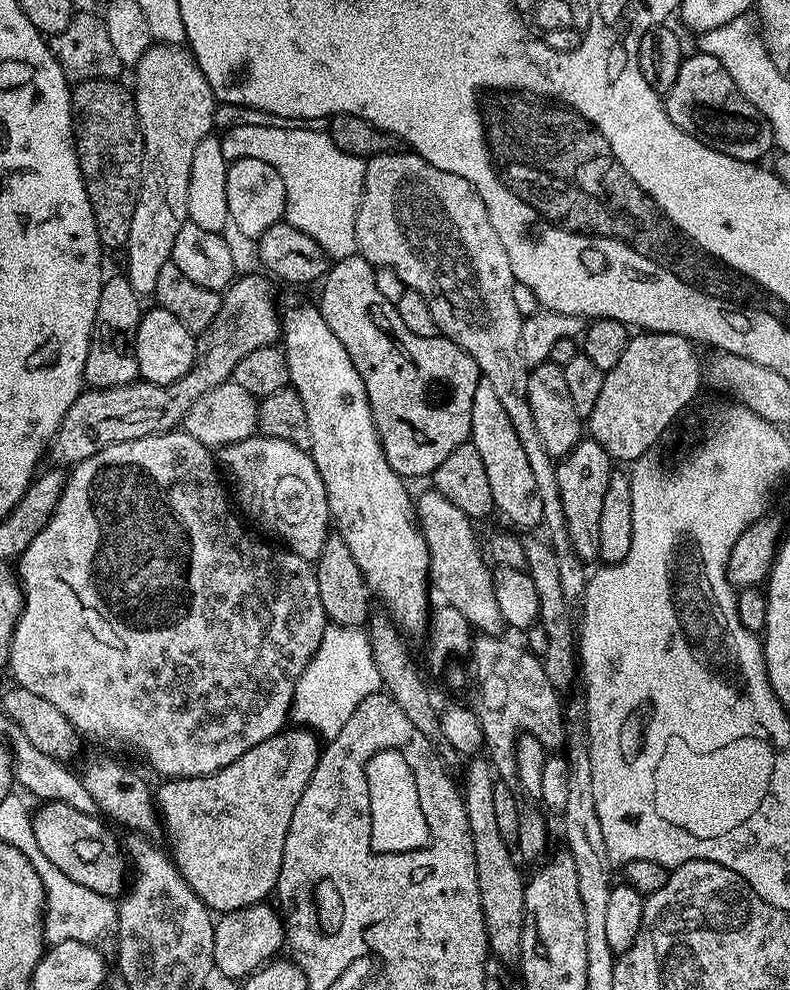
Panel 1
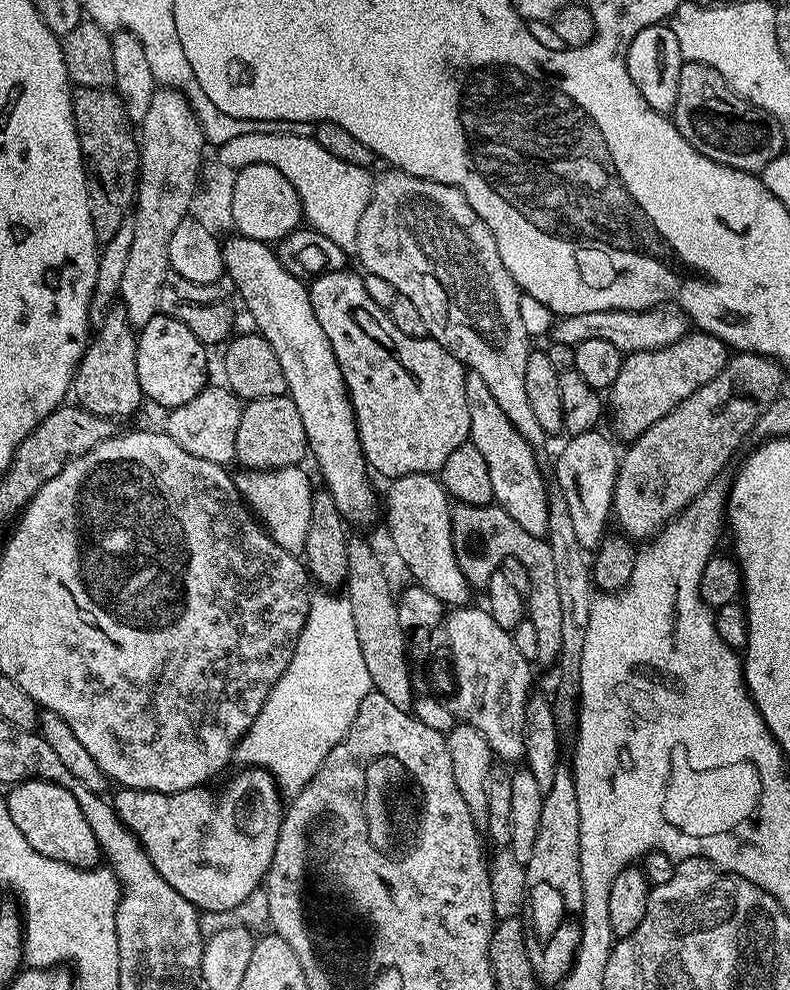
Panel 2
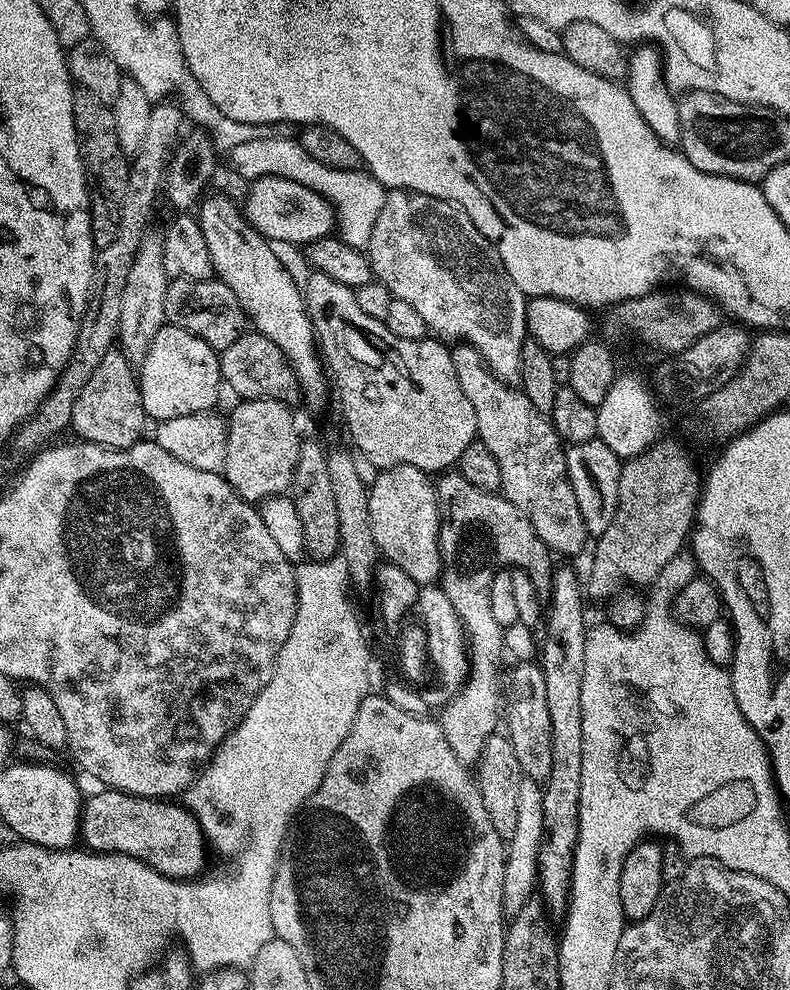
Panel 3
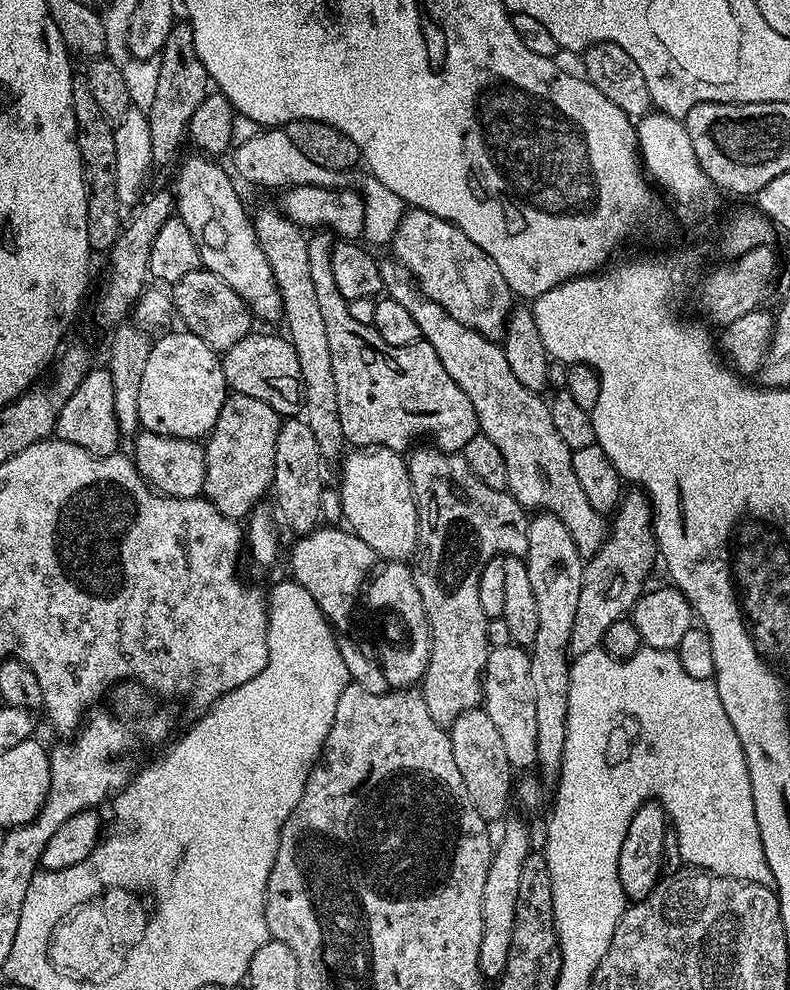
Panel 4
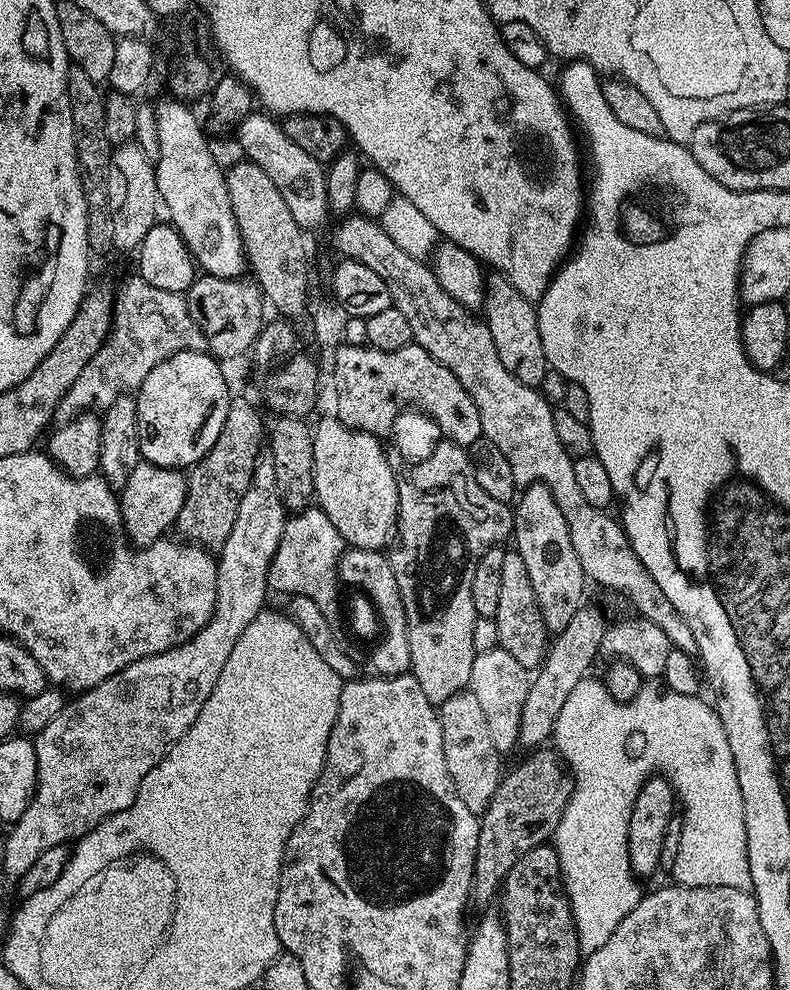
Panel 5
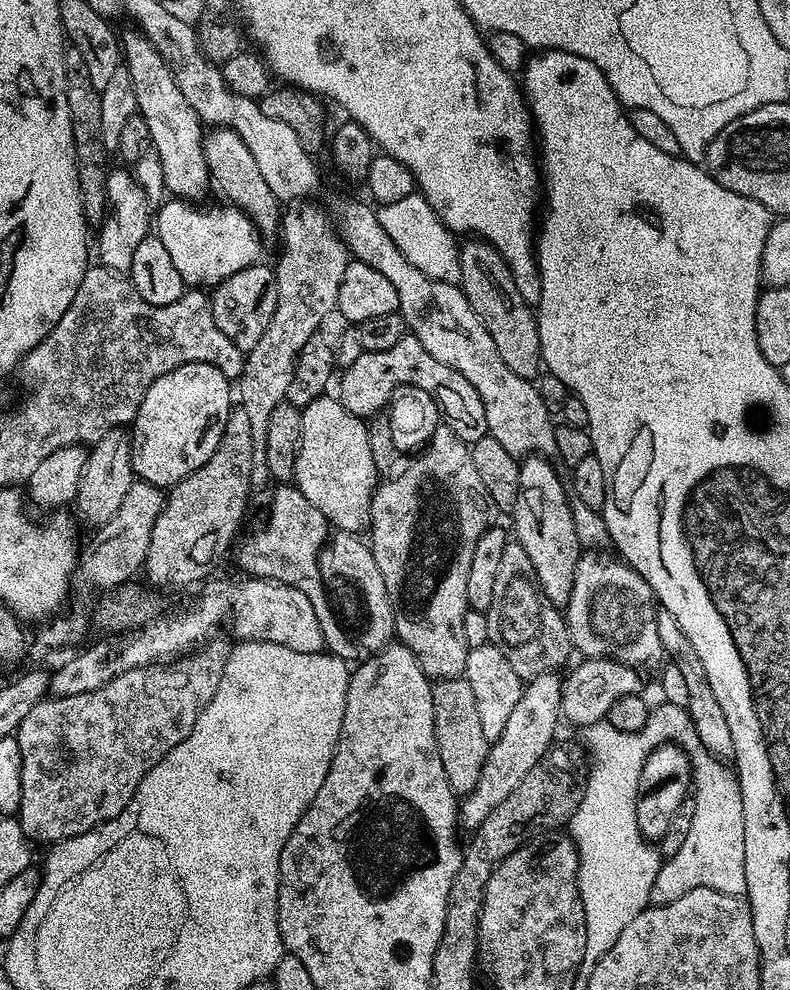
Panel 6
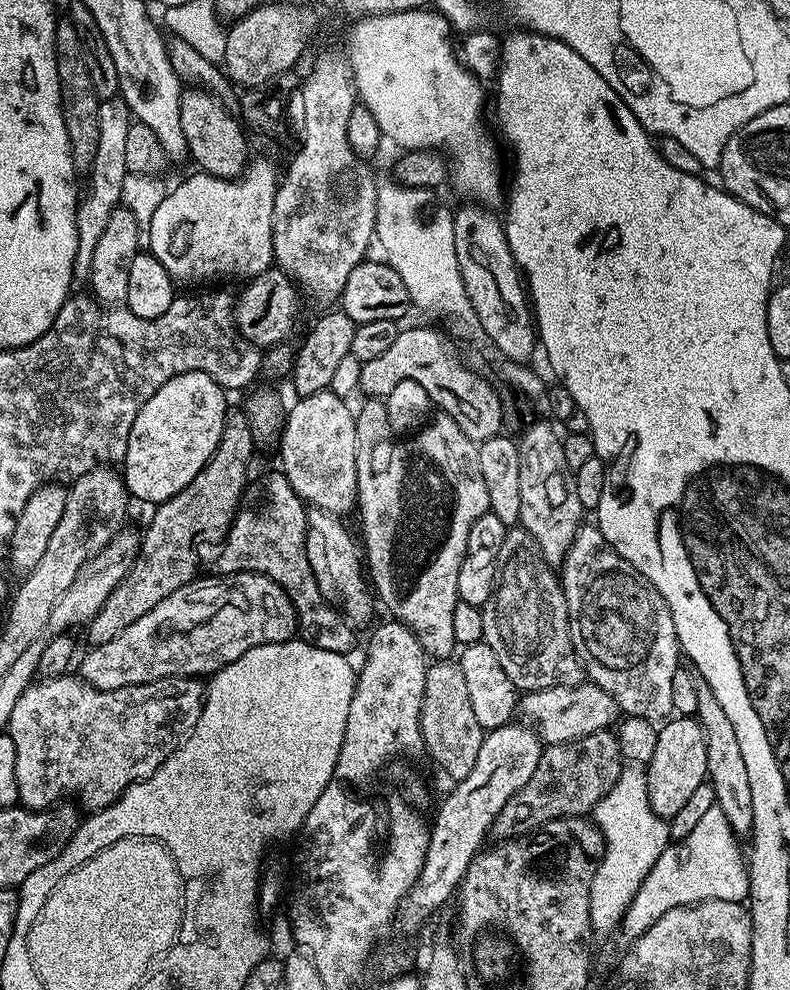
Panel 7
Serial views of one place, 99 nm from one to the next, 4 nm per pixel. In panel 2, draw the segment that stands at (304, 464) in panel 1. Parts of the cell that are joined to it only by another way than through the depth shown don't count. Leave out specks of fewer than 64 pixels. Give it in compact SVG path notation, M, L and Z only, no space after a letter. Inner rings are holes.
M303 467L269 468L267 470L240 470L235 473L236 491L245 501L253 502L257 517L264 516L263 523L267 531L284 546L287 552L303 553L306 546L306 534L310 531L312 513L312 494L314 485L308 481Z

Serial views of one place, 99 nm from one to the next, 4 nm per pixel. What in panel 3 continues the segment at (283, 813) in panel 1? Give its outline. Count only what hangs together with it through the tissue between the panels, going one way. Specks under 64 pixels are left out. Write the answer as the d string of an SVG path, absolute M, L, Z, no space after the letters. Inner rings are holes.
M119 790L100 791L104 792L83 801L80 814L78 836L82 844L84 840L86 847L93 848L93 853L123 854L176 880L191 880L205 871L204 831L183 803L168 798L130 796Z

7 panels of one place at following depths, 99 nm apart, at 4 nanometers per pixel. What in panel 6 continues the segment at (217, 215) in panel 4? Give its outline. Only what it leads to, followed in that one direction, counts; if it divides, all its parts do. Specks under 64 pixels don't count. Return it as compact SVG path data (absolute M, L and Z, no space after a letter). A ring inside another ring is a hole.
M139 30L131 31L126 34L123 33L122 56L126 61L128 73L132 78L134 94L136 95L137 113L146 122L146 126L150 126L152 146L162 162L164 187L173 197L183 198L189 202L199 201L201 199L199 196L203 194L204 187L207 186L208 188L210 184L206 154L203 153L203 141L206 133L205 125L198 118L194 106L190 106L190 102L186 102L182 90L178 90L178 82L174 82L170 66L166 66L162 54L158 54L158 50L154 50L150 38L146 38L144 33Z

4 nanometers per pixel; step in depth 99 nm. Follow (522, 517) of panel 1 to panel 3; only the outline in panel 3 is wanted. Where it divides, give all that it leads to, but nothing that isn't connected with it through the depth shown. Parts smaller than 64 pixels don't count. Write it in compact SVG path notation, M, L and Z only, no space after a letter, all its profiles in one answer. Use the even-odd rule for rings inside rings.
M460 342L451 349L451 354L454 374L458 374L458 386L462 386L462 394L466 394L470 406L474 406L479 443L484 444L486 450L490 450L490 454L494 454L494 459L498 462L500 492L529 520L538 538L553 553L561 552L564 556L578 555L584 548L586 533L581 511L578 510L578 500L574 498L574 490L568 481L568 467L564 457L566 448L554 430L551 419L545 413L539 412L534 402L530 402L530 398L526 398L526 394L519 387L496 377L484 364L478 350Z

